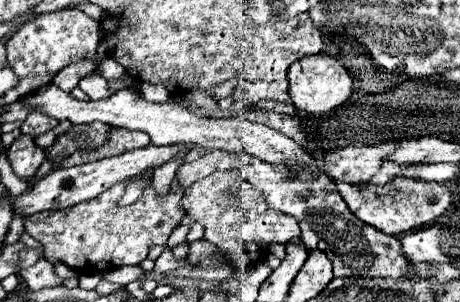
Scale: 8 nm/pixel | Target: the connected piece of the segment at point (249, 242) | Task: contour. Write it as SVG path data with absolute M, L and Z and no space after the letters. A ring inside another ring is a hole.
M213 174L185 190L181 206L189 216L205 226L205 240L217 246L219 258L209 264L207 270L217 270L221 266L243 268L243 262L253 268L259 264L259 258L267 254L269 244L287 244L291 238L299 236L299 224L293 216L275 212L265 204L259 204L259 200L247 198L249 196L245 196L245 190L239 190L237 198L229 194L229 180L213 178ZM213 198L217 204L213 204Z

